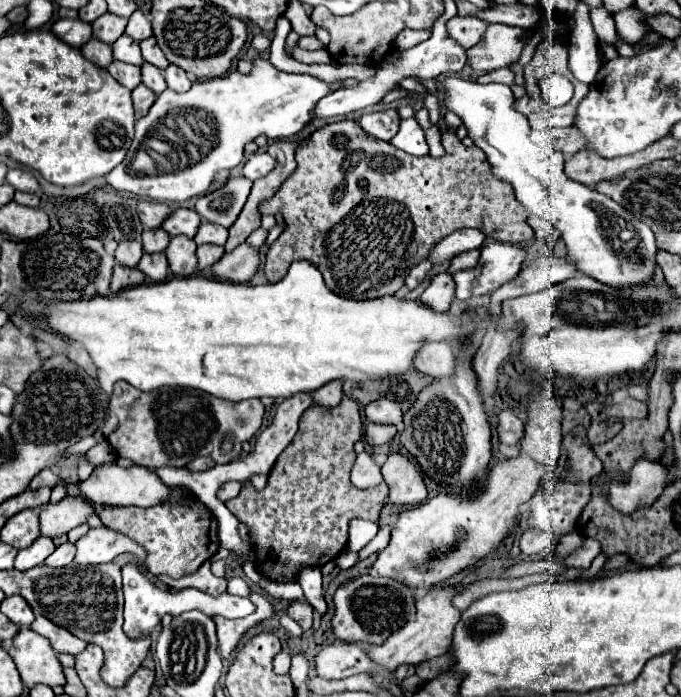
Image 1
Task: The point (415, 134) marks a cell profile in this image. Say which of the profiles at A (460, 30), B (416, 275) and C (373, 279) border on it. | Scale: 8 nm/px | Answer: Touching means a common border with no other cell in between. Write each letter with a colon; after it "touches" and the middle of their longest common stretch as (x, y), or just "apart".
A: apart
B: apart
C: touches (406, 152)

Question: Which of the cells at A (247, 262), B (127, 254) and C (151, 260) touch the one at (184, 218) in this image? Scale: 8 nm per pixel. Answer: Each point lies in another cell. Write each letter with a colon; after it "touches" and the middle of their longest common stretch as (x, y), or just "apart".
A: apart
B: apart
C: apart

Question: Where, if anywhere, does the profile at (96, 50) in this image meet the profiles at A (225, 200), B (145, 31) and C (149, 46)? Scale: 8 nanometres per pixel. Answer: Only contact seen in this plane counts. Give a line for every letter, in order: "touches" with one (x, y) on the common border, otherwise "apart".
A: apart
B: apart
C: apart

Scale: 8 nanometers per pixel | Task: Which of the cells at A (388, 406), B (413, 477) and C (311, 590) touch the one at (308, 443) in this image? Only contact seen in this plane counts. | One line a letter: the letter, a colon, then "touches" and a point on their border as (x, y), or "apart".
A: touches (361, 414)
B: touches (388, 489)
C: touches (305, 566)

